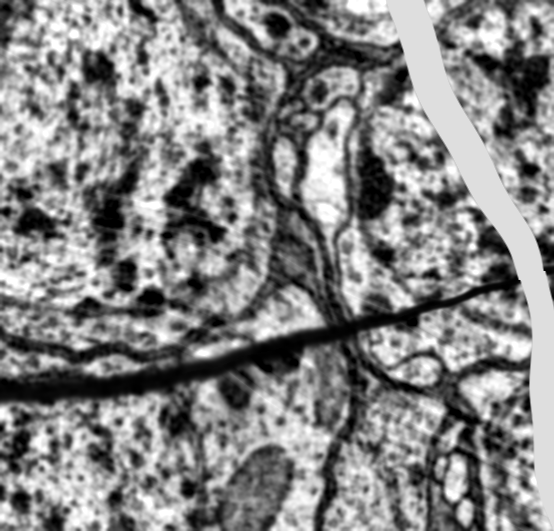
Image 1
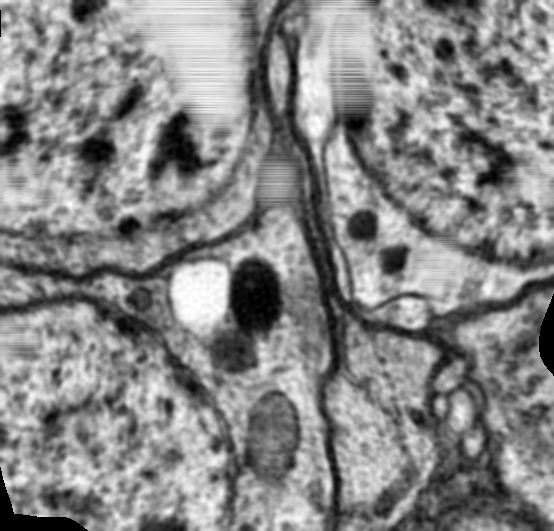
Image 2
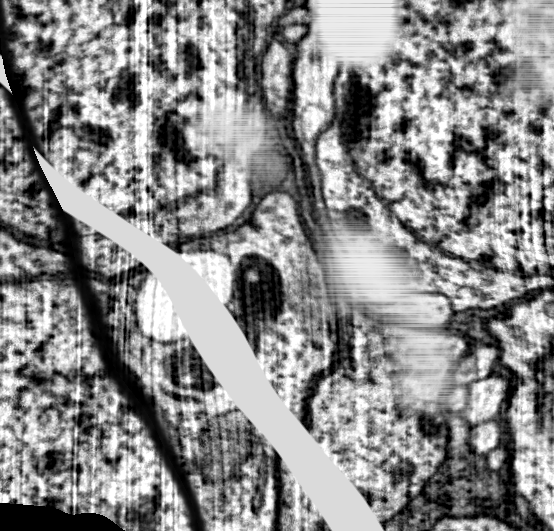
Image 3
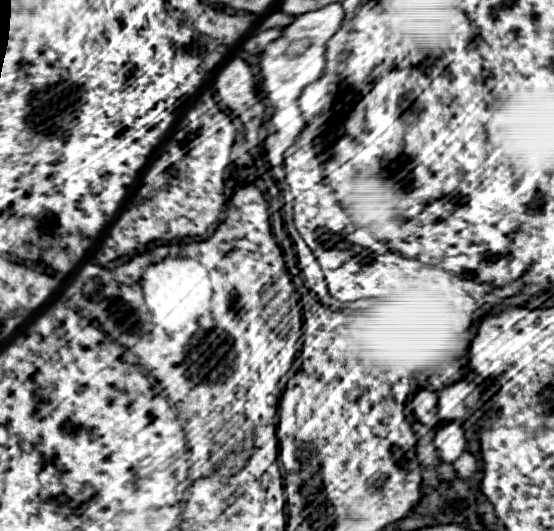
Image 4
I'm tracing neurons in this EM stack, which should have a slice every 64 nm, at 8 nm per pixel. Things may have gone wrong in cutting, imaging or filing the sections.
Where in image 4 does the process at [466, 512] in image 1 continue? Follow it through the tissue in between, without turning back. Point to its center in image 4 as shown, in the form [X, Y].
[450, 440]

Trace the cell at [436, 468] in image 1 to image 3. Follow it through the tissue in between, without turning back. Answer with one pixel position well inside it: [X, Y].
[457, 397]

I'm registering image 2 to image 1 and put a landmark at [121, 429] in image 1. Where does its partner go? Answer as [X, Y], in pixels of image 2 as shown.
[145, 405]

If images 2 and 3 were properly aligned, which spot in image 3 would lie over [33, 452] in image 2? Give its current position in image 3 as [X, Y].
[18, 409]

